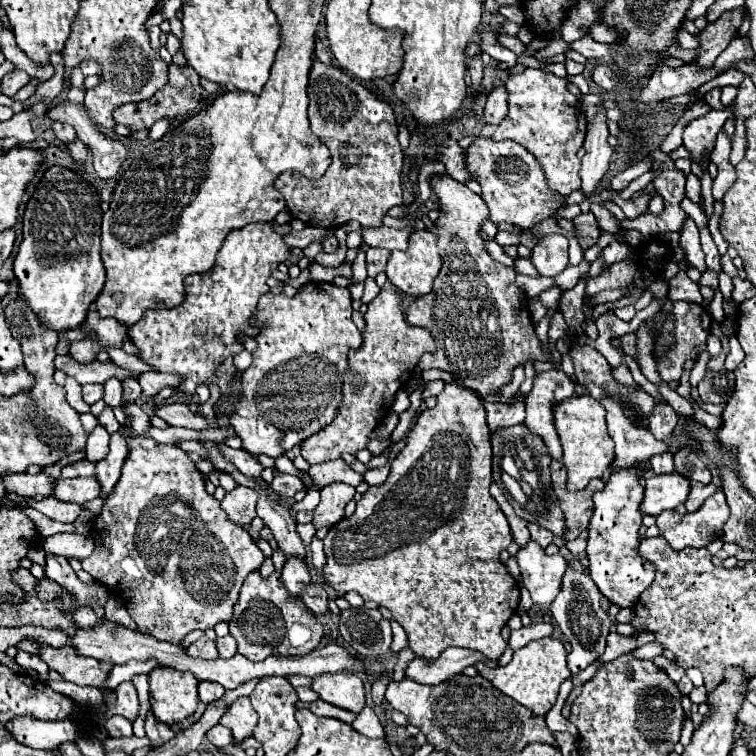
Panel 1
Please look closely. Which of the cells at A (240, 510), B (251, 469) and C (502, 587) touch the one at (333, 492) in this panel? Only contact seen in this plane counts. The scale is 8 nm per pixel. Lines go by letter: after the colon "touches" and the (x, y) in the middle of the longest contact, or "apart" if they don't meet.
A: apart
B: apart
C: touches (338, 521)

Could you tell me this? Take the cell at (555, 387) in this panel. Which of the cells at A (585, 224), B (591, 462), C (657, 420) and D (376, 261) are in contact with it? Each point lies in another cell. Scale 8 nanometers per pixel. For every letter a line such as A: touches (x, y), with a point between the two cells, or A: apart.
A: apart
B: touches (554, 424)
C: apart
D: apart

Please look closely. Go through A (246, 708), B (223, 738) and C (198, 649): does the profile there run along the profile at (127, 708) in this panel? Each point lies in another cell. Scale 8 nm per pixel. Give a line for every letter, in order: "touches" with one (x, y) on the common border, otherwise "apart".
A: apart
B: apart
C: apart

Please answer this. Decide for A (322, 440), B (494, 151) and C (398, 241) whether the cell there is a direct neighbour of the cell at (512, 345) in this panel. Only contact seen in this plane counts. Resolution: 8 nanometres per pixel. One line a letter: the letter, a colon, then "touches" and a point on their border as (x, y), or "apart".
A: touches (428, 332)
B: touches (487, 205)
C: apart

